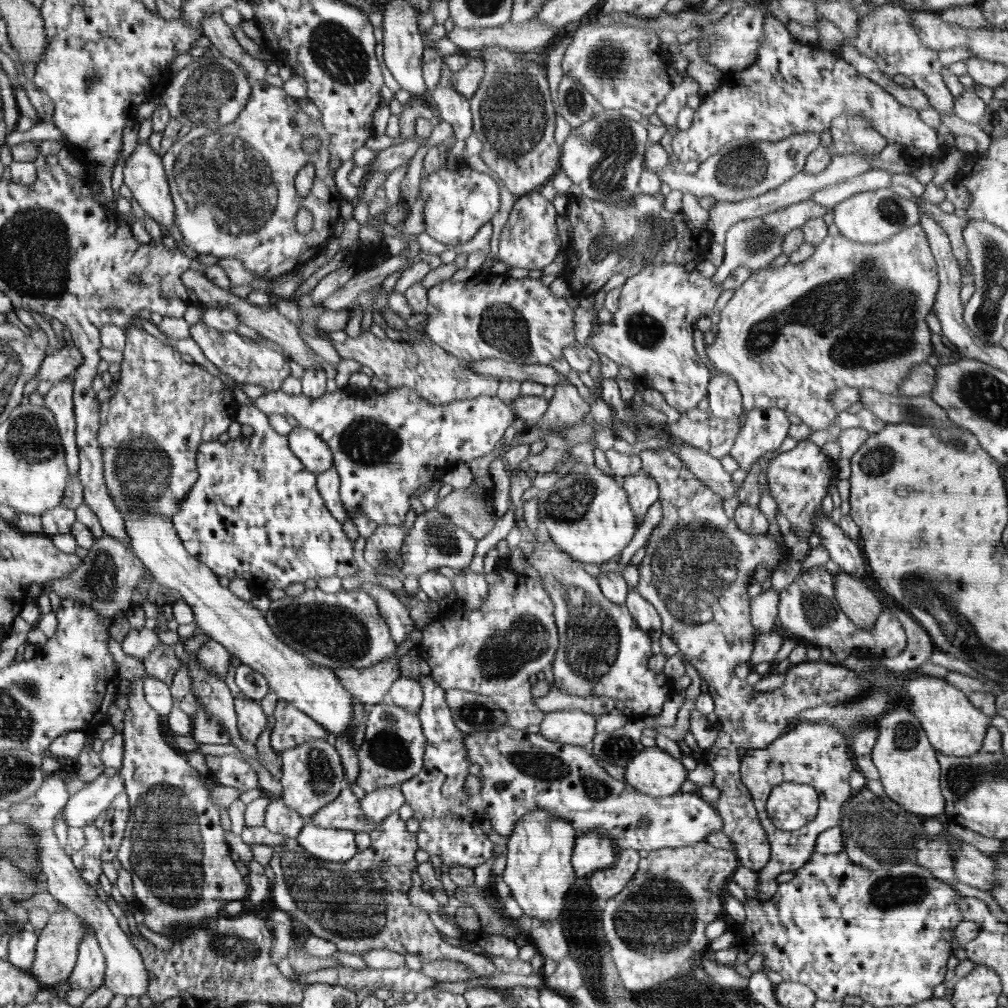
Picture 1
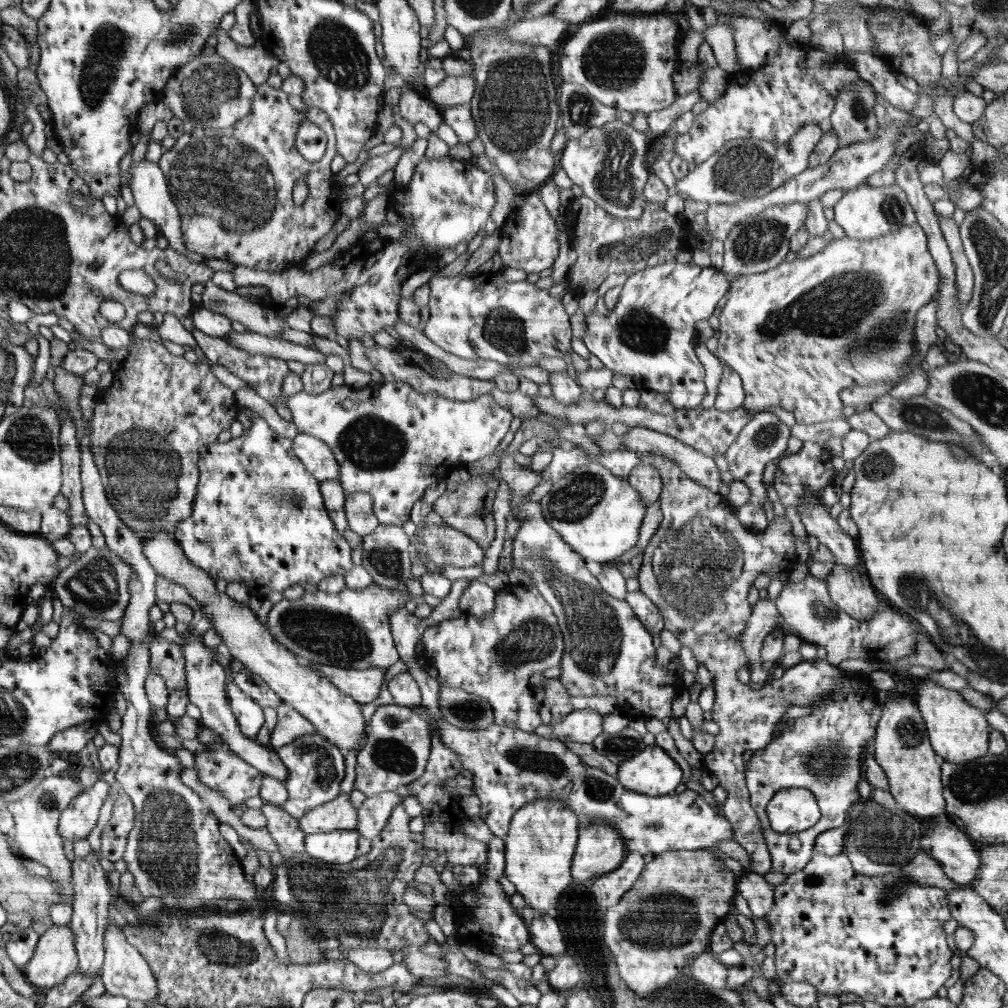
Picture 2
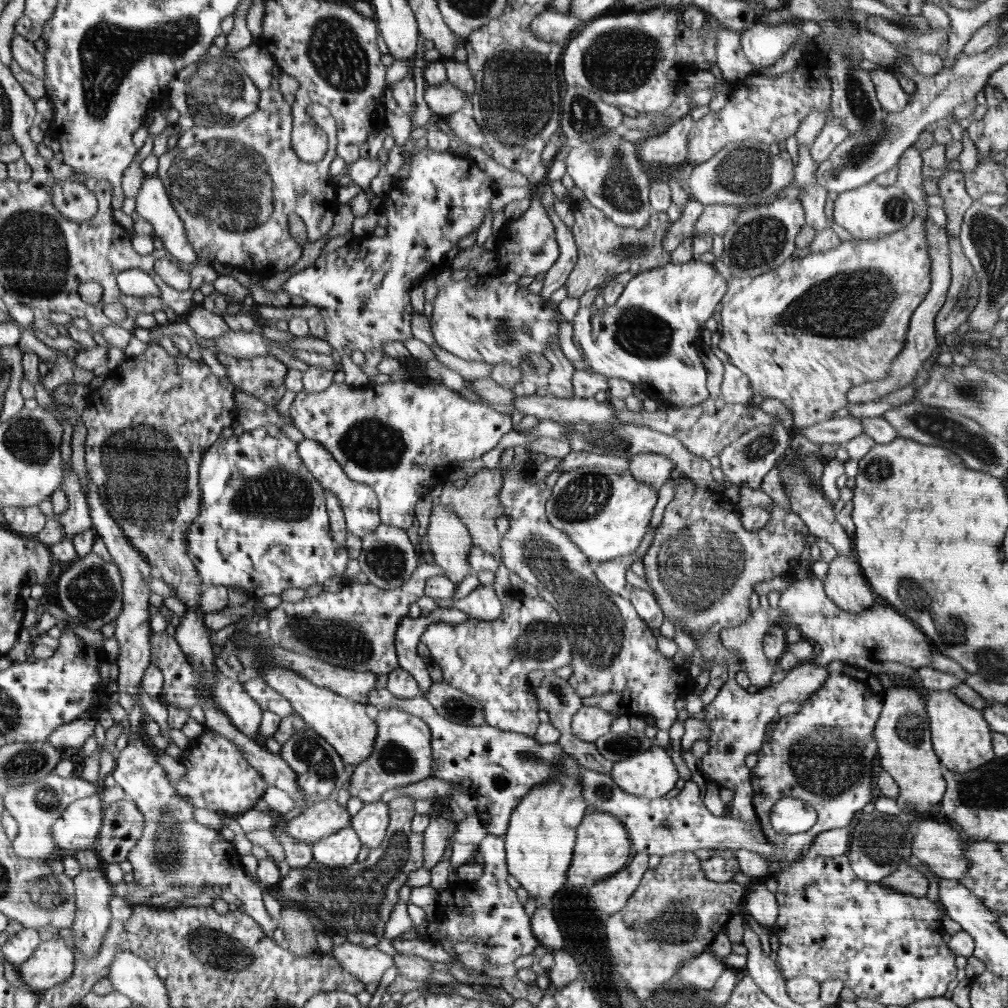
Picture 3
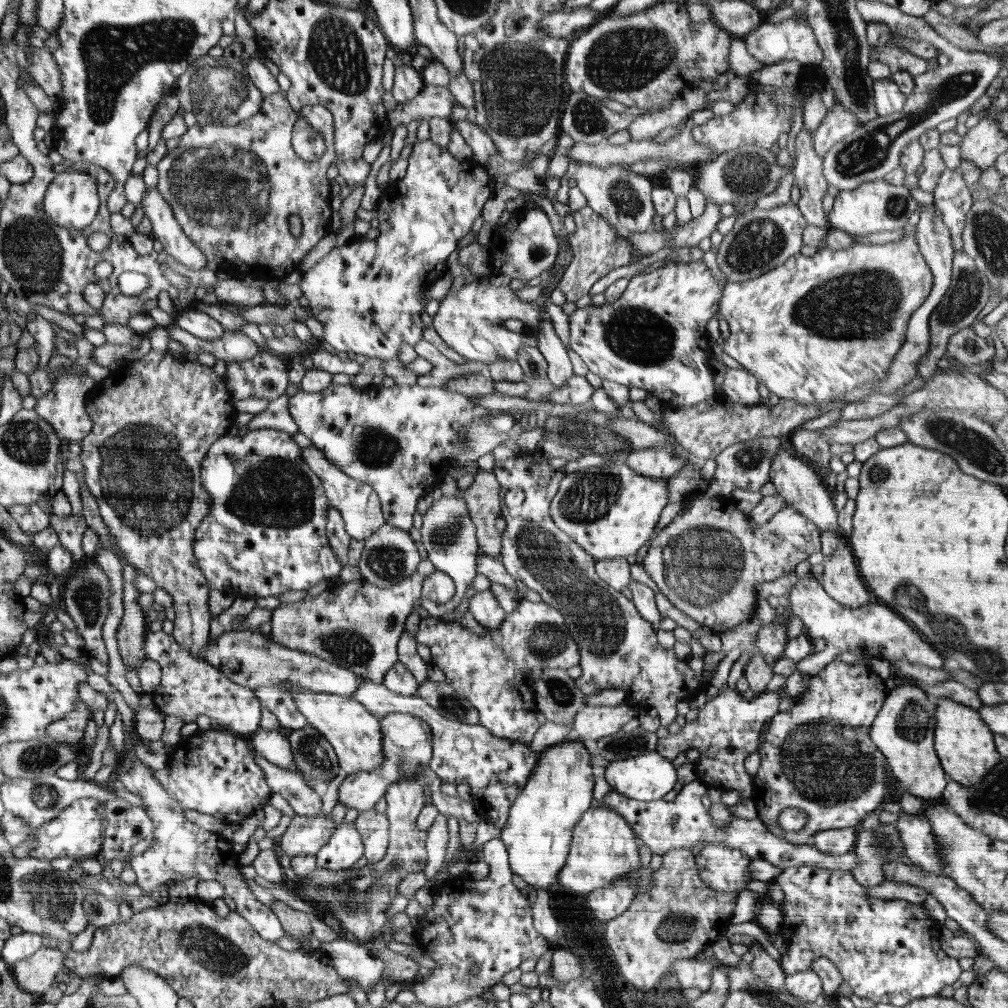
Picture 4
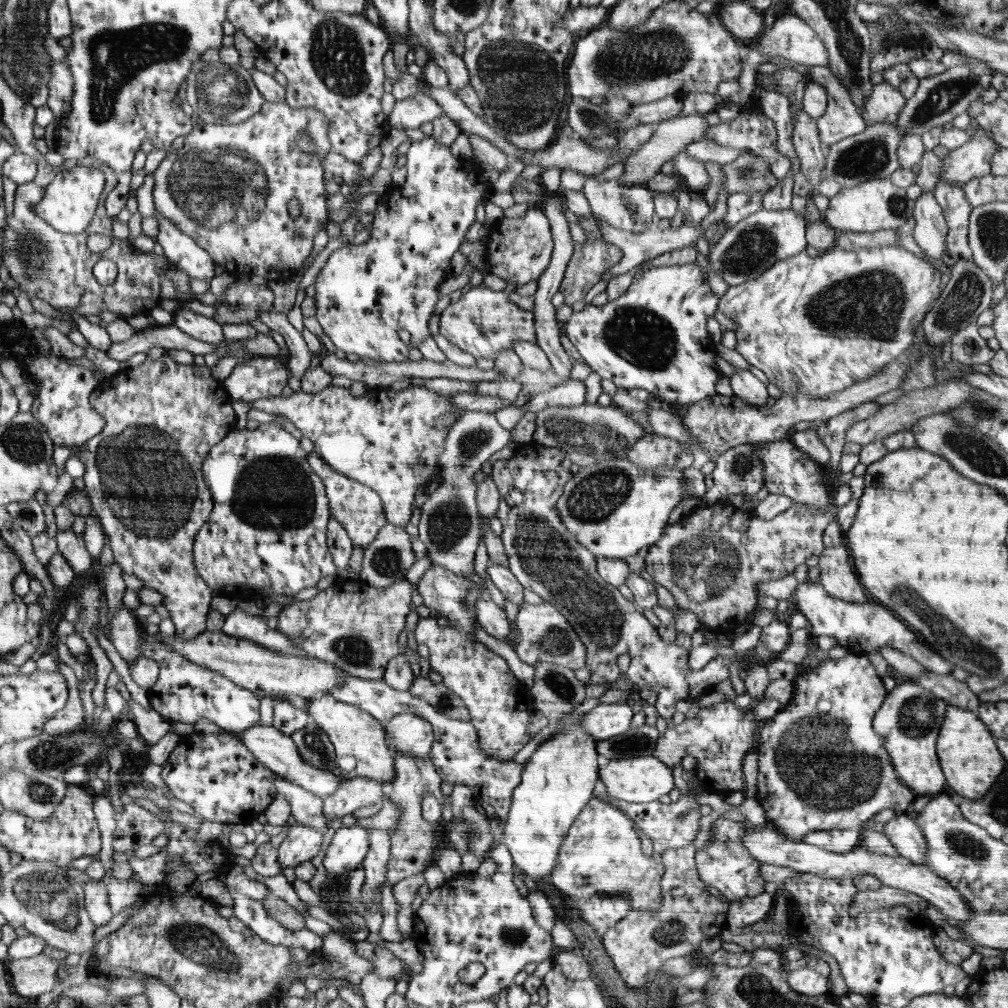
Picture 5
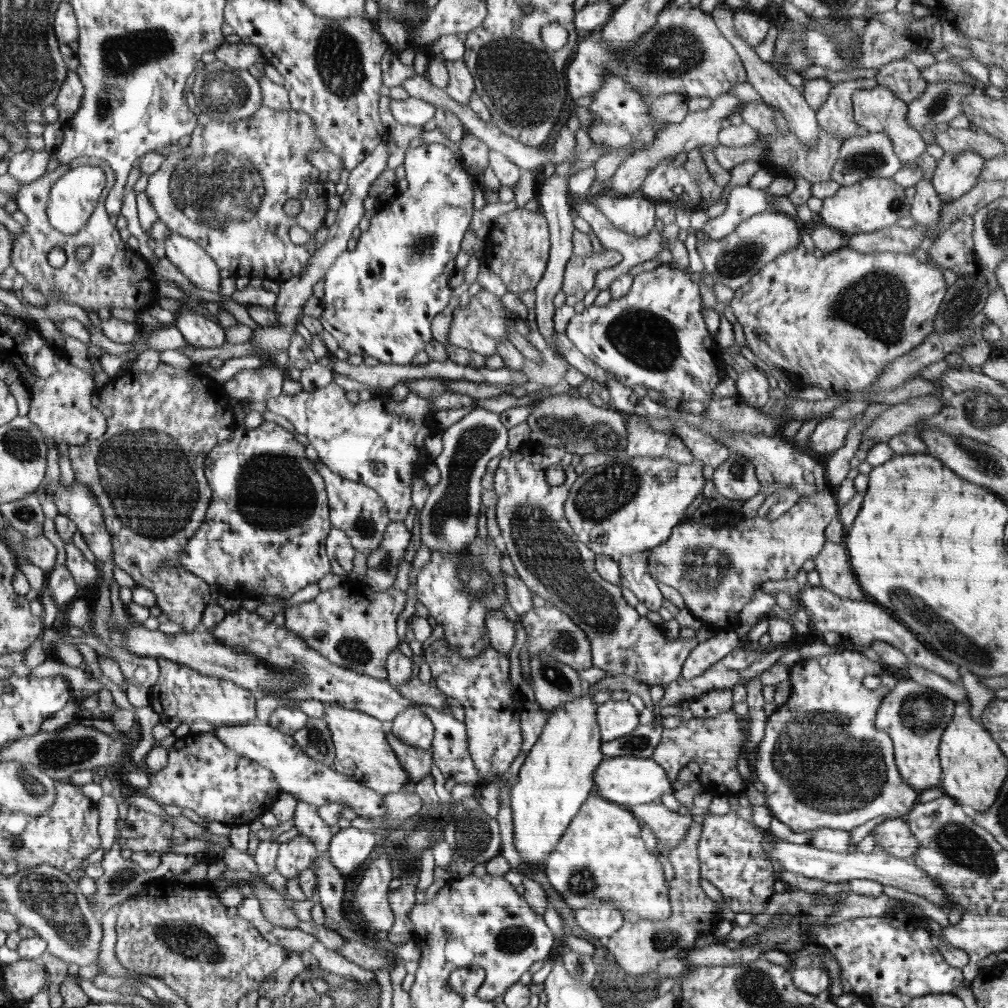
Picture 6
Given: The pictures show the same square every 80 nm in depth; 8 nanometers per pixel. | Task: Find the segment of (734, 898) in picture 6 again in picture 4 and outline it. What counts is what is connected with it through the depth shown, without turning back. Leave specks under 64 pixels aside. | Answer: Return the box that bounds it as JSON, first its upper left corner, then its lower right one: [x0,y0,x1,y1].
[695,844,751,894]

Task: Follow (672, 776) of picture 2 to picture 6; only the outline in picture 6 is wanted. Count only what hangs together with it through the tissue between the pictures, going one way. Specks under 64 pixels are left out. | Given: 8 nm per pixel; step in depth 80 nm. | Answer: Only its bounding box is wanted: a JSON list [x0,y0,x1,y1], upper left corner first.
[593,757,672,806]

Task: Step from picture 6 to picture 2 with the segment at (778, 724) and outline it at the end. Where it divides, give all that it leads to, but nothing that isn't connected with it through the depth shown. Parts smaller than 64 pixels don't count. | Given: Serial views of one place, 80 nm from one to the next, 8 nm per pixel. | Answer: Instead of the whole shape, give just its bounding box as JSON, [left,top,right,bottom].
[745,674,883,875]

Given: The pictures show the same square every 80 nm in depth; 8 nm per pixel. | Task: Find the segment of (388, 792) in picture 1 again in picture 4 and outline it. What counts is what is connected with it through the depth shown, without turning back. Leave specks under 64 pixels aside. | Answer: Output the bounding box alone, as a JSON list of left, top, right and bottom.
[353,809,389,863]

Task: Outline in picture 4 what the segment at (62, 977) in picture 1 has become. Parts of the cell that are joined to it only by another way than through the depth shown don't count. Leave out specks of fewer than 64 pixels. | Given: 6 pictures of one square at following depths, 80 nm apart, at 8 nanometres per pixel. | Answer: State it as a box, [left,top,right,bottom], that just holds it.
[10,945,68,994]

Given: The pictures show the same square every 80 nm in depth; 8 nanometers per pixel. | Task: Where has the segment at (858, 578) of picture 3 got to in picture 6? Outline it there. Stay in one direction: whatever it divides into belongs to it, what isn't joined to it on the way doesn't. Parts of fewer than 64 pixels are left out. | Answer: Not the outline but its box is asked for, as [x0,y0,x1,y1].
[814,541,865,601]

